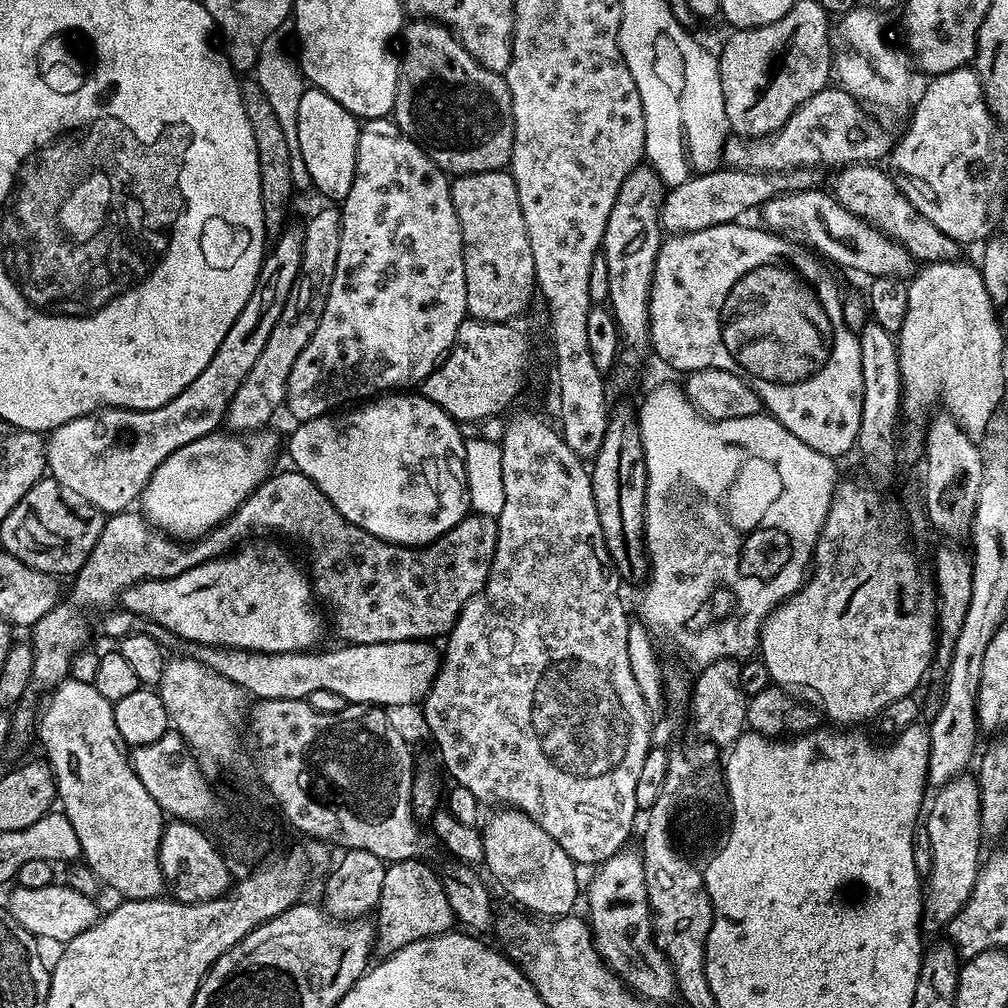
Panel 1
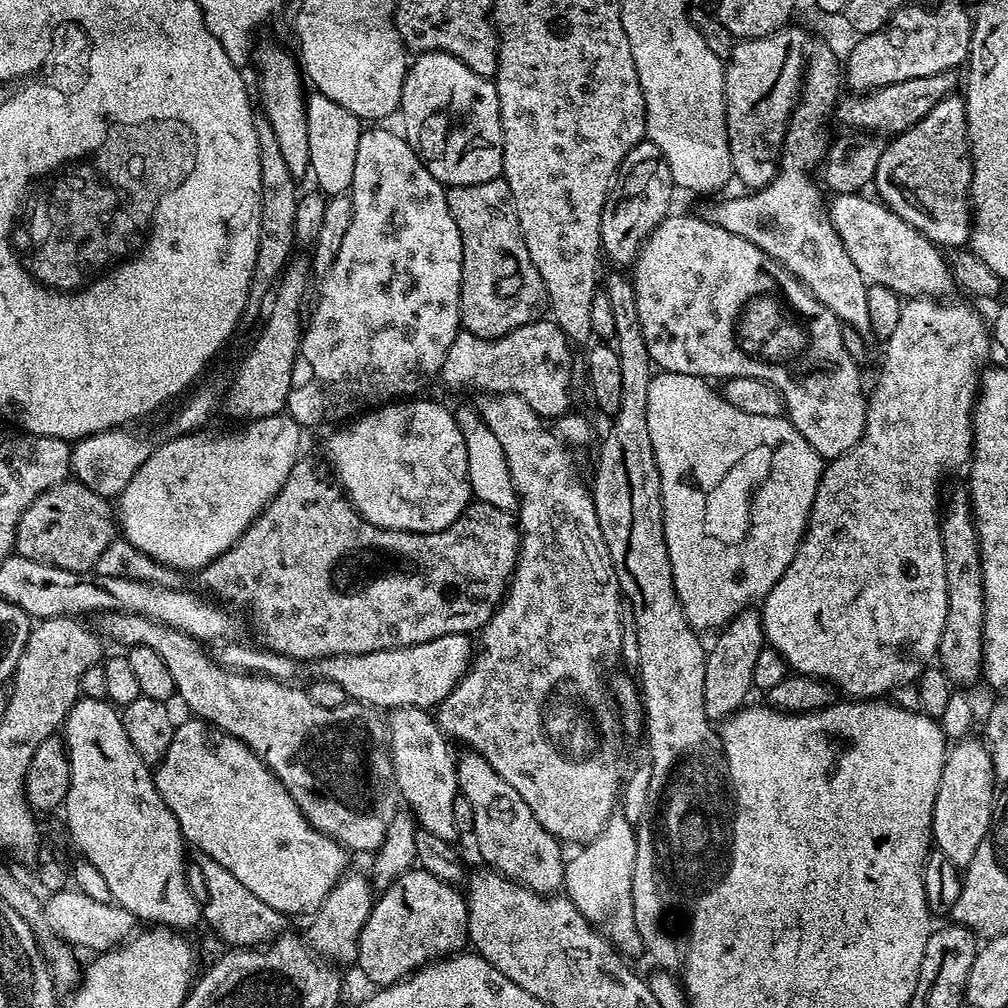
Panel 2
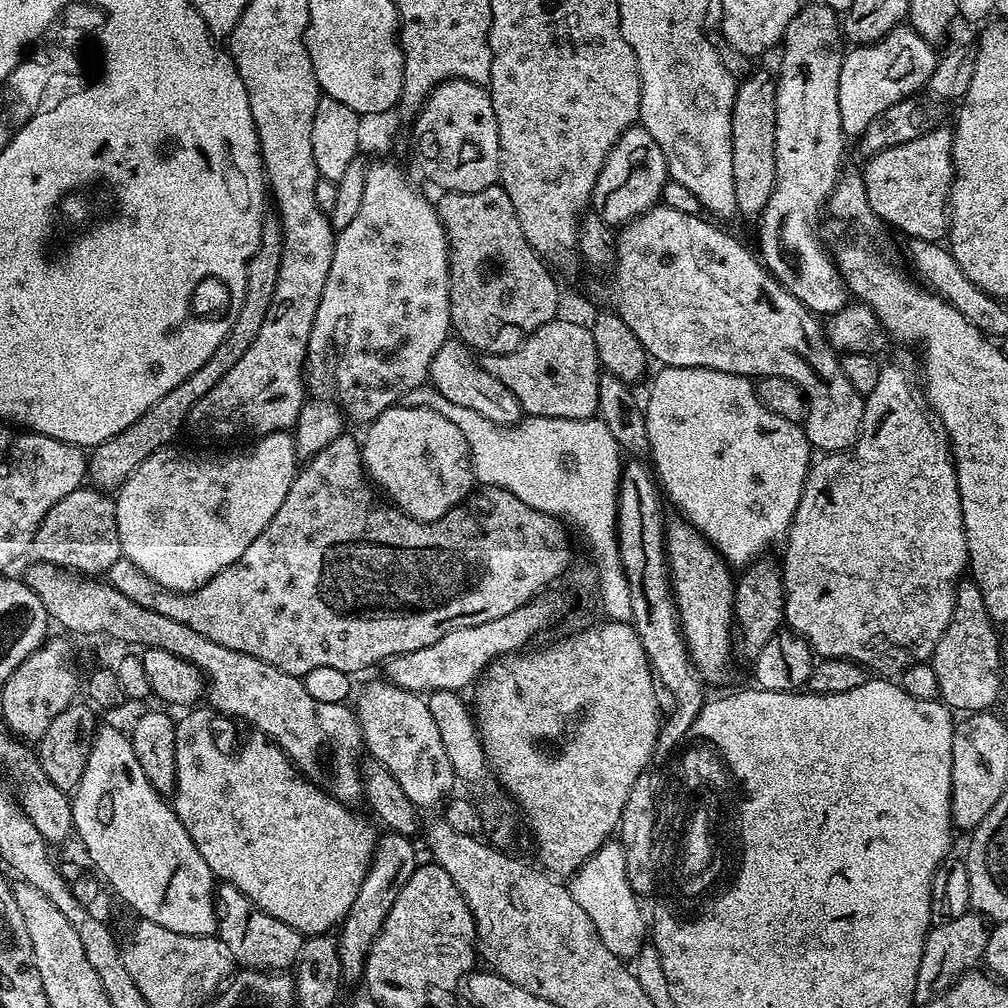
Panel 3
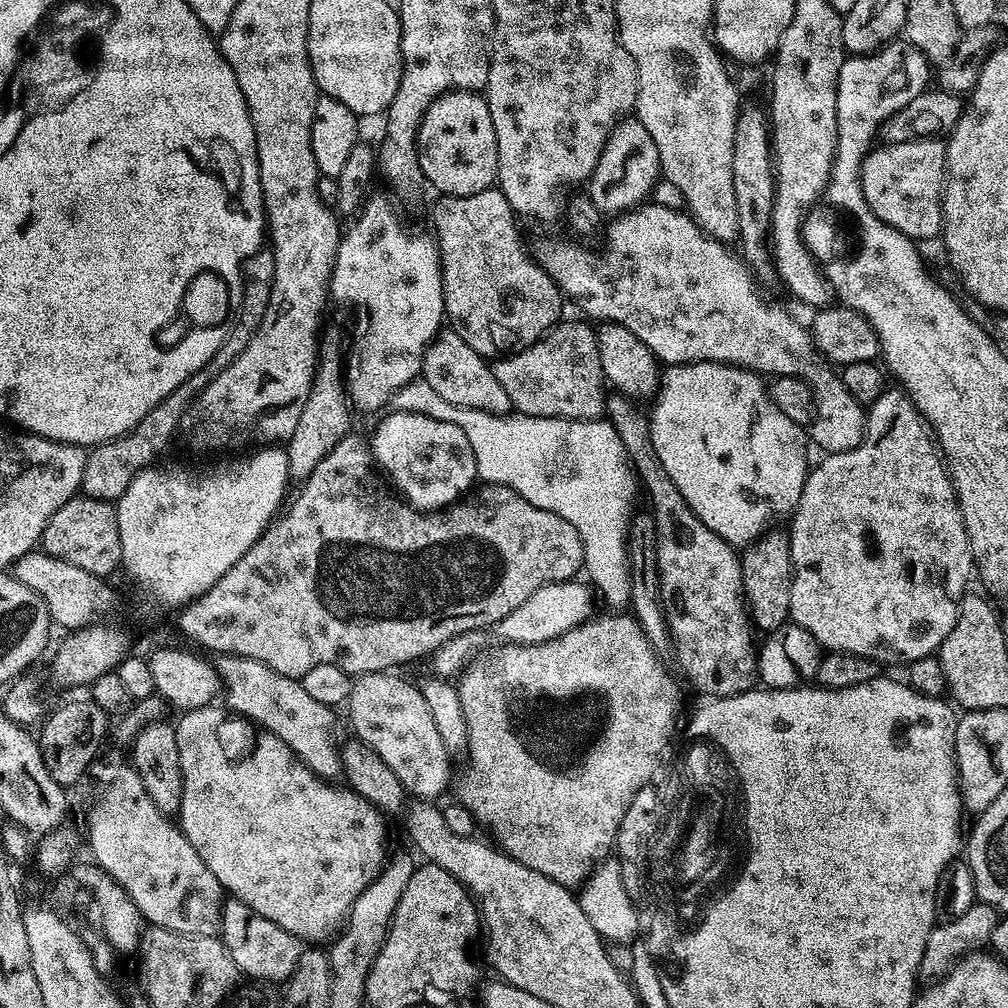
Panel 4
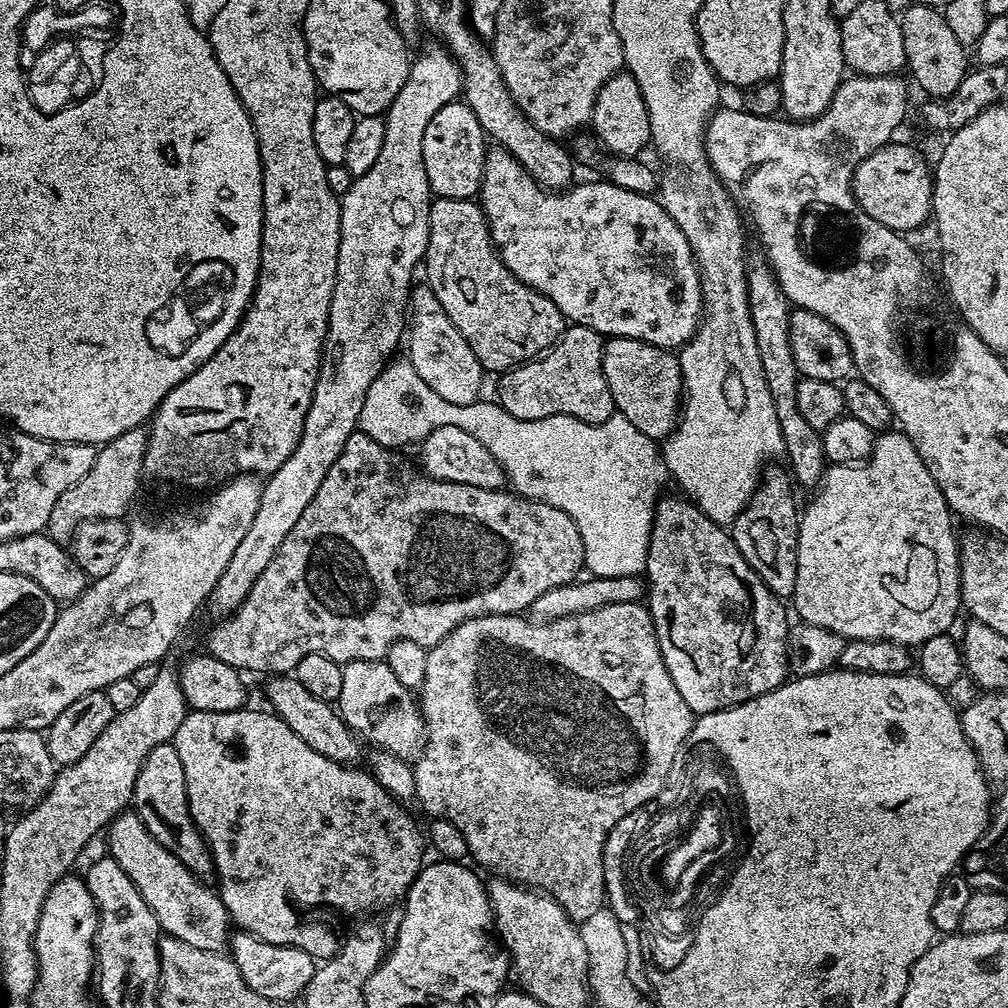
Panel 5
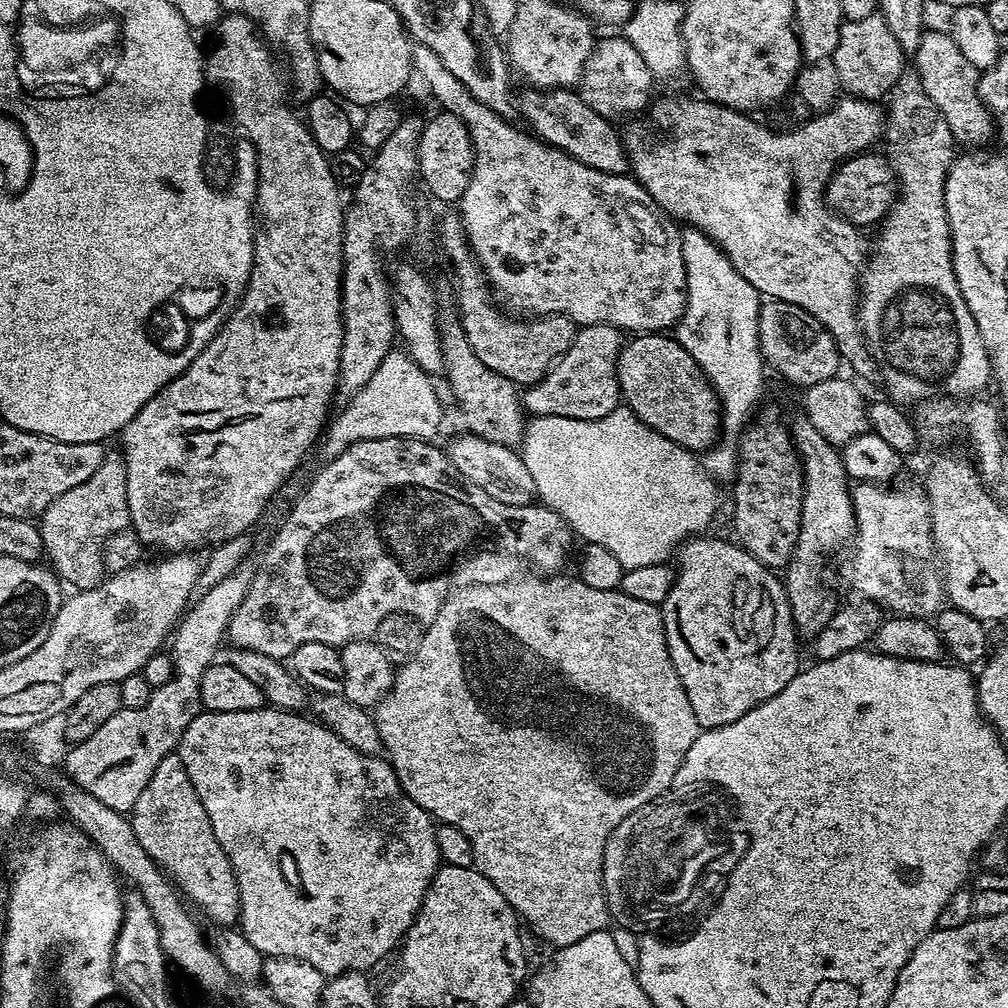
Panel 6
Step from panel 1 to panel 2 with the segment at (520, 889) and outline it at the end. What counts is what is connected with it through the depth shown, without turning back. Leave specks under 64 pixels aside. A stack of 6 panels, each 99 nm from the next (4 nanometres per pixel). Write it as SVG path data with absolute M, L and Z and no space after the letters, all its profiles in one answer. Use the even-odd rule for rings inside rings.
M471 750L456 760L456 786L459 795L470 802L474 810L474 826L471 835L476 836L476 848L489 869L495 870L515 884L526 886L540 895L561 891L564 882L566 856L560 853L561 841L551 836L530 814L530 806L522 802L518 790L510 786L488 762Z

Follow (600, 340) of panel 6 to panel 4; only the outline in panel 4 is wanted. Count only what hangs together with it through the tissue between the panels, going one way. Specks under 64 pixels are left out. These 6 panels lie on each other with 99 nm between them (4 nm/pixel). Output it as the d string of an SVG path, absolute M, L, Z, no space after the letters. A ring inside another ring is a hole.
M583 319L566 320L557 323L529 348L499 357L492 364L498 386L506 390L506 398L510 398L513 409L521 416L599 420L605 415L606 381L602 362L598 358L596 328Z

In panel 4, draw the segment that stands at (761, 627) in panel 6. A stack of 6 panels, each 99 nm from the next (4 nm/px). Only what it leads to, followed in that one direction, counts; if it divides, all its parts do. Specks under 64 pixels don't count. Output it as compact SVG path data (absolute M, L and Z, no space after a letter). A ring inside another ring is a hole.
M612 394L605 399L604 410L606 419L609 424L614 426L614 430L618 430L618 434L622 438L622 444L628 454L628 460L632 463L632 470L636 474L637 481L642 485L642 492L648 495L648 500L652 503L650 515L656 523L656 577L660 580L660 607L664 611L664 619L668 628L670 637L670 648L676 651L676 660L680 663L680 668L684 671L684 676L697 688L700 692L705 692L705 697L719 698L721 696L737 696L743 692L753 691L754 685L758 680L758 640L752 637L752 628L754 629L754 620L750 615L750 605L744 595L744 579L742 578L742 560L738 555L737 549L723 540L718 534L714 534L714 530L710 530L710 526L706 526L694 514L694 510L690 510L690 506L686 502L686 498L682 498L682 494L678 494L678 486L674 486L674 481L670 479L670 474L666 474L666 466L662 466L662 458L658 458L658 450L654 450L654 442L652 441L652 426L649 417L635 401L629 399L628 396Z

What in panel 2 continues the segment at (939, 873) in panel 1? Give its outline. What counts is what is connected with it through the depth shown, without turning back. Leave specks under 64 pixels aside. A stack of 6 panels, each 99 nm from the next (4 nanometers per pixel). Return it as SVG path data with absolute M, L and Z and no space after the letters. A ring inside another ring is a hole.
M965 738L949 747L932 815L932 839L935 847L960 870L967 868L970 858L974 858L974 850L982 846L982 838L986 838L991 829L994 809L998 804L998 781L988 745L983 739L972 739Z

